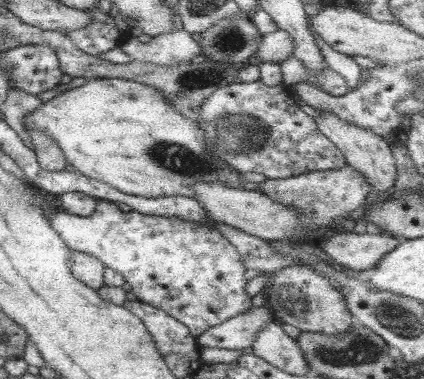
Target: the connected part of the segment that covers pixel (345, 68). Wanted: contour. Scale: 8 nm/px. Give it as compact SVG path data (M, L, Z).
M307 17L306 22L308 30L310 30L310 33L318 44L317 48L320 49L322 55L325 57L327 67L342 75L348 84L349 91L356 89L359 85L359 79L361 78L361 73L364 68L360 66L352 56L340 53L333 47L330 47L330 45L328 45L328 43L326 43L326 41L314 31L310 21L311 19Z

